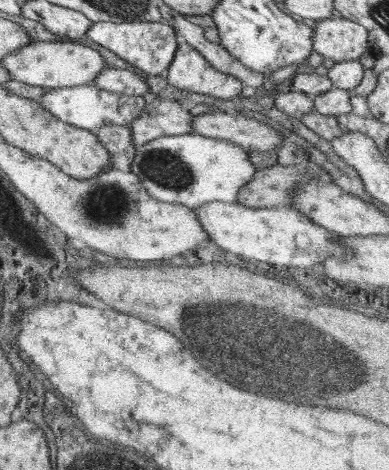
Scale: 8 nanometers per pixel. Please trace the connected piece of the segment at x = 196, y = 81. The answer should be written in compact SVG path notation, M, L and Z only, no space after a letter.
M178 42L167 79L175 90L209 94L225 100L239 97L243 87L239 78L214 69L201 52L184 42Z

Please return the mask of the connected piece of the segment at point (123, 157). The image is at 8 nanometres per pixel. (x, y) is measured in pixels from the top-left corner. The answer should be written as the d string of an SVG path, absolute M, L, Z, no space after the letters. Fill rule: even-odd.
M120 124L103 126L96 134L112 157L111 166L115 169L124 172L131 170L131 162L137 151L133 145L132 134L130 126Z

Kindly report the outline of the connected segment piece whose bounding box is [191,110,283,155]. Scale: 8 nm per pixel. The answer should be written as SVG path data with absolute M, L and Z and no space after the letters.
M239 110L196 115L193 116L191 125L200 136L230 141L247 150L258 150L266 155L278 150L283 144L282 136L275 128Z

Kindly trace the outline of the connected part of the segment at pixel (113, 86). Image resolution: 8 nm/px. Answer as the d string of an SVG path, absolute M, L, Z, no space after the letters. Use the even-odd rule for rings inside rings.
M106 67L94 79L93 84L111 93L130 96L136 94L150 98L150 87L148 87L146 81L140 75L128 69Z

